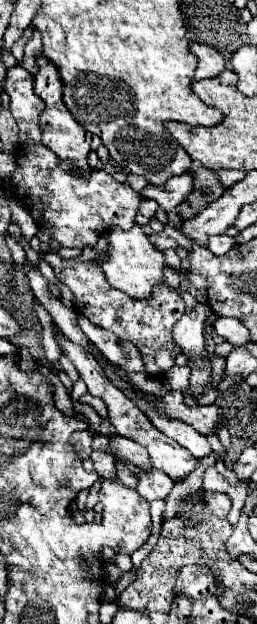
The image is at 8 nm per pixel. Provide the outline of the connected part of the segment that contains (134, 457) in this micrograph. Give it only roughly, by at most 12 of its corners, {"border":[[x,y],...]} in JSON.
{"border":[[110,434],[116,460],[128,460],[142,470],[152,468],[146,450],[130,438]]}

